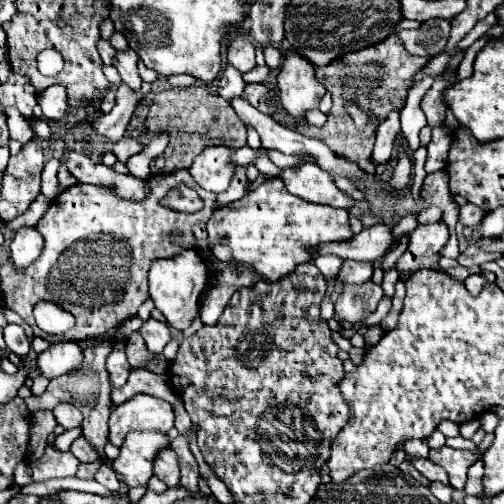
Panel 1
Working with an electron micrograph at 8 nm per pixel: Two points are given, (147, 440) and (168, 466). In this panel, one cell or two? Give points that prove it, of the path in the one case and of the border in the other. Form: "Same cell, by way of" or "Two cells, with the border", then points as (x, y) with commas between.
Two cells, with the border (154, 476), (154, 465), (157, 460), (157, 456), (161, 454), (163, 450), (170, 448)

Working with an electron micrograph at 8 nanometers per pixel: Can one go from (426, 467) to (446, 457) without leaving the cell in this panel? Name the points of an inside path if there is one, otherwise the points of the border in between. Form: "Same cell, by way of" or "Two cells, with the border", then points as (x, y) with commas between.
Two cells, with the border (429, 458), (434, 463), (437, 463), (440, 467), (443, 467), (446, 470), (449, 482)

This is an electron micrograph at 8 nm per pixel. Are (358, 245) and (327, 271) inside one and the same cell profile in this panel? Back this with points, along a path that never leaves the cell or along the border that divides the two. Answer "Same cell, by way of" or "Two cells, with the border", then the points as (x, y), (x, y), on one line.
Two cells, with the border (313, 261), (322, 258), (323, 256), (331, 255), (335, 256), (335, 258), (340, 258), (343, 262)

